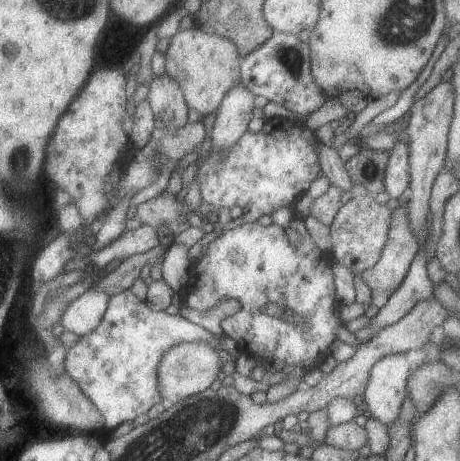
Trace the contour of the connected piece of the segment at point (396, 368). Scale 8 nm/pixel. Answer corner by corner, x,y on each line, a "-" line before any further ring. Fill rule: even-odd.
404,353
386,355
372,371
365,389
367,416
388,427
400,415
412,367

